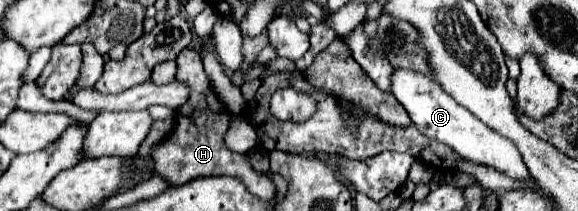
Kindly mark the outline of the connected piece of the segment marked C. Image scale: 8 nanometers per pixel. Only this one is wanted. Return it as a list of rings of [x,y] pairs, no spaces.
[[[396,69],[390,81],[392,81],[392,95],[408,111],[412,123],[422,135],[448,145],[452,151],[456,151],[460,157],[468,161],[492,167],[516,181],[530,179],[530,171],[526,169],[516,145],[510,139],[496,133],[494,129],[490,129],[488,125],[484,125],[480,119],[476,119],[466,107],[458,105],[448,93],[442,91],[442,87],[434,79],[414,69]]]

